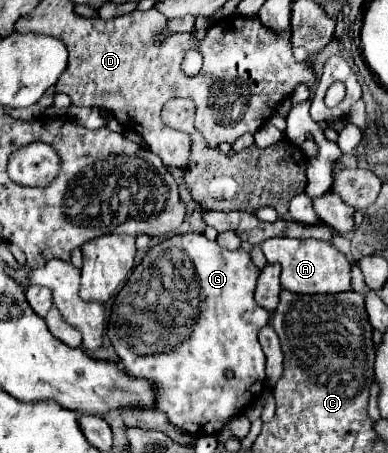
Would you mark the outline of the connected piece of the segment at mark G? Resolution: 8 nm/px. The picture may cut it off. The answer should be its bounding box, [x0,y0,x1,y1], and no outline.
[106,234,270,436]

